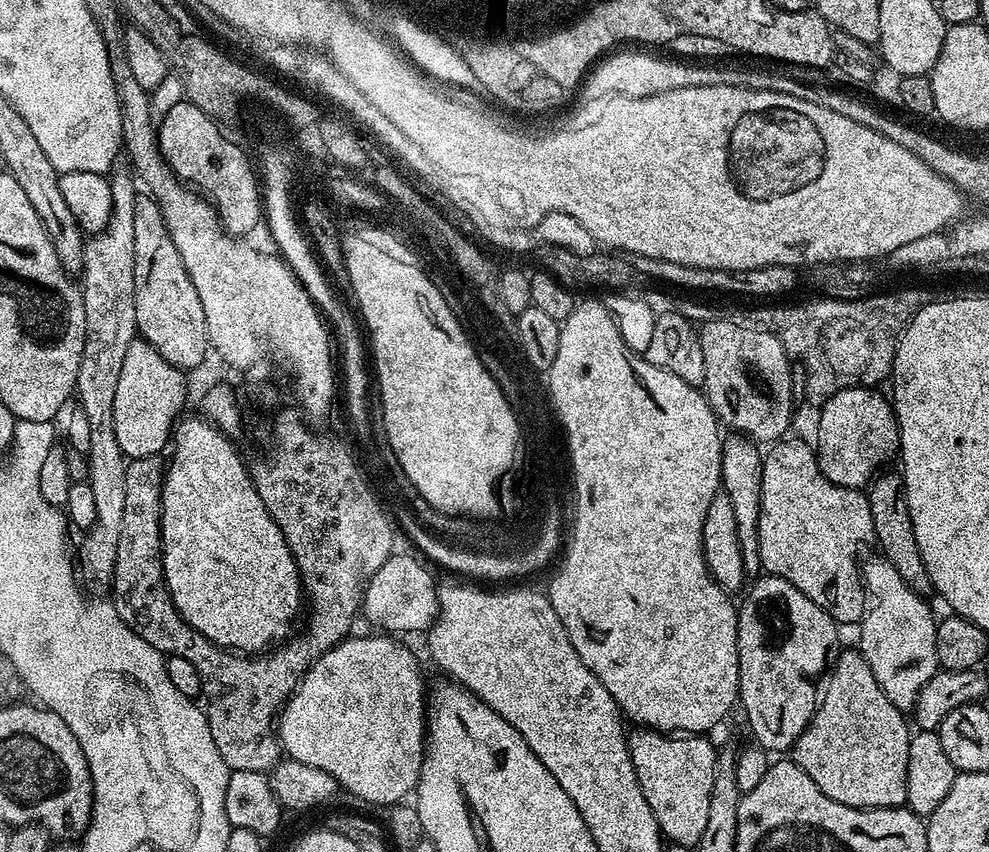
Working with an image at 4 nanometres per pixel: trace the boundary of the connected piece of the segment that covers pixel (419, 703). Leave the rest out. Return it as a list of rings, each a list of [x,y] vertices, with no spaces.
[[[388,634],[352,636],[310,665],[292,699],[280,709],[278,735],[283,751],[306,766],[326,770],[337,785],[368,804],[395,806],[420,782],[426,747],[426,688],[416,656]]]

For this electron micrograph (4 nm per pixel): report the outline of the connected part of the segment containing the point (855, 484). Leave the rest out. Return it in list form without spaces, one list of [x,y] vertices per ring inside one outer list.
[[[868,386],[847,388],[834,394],[819,405],[820,425],[816,428],[816,461],[826,478],[838,486],[863,489],[872,483],[874,477],[891,460],[897,459],[900,450],[900,427],[896,424],[896,413],[887,395],[879,396],[876,390]]]

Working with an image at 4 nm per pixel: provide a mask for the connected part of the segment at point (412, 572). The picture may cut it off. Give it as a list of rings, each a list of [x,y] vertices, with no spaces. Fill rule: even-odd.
[[[393,554],[377,571],[372,573],[362,593],[362,616],[369,625],[383,630],[388,634],[400,634],[396,632],[420,632],[431,628],[440,610],[440,597],[438,584],[432,581],[432,576],[412,556],[400,556]]]

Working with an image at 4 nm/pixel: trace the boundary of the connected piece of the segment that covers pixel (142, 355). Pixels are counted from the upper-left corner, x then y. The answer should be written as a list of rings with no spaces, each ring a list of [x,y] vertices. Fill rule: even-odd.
[[[135,339],[130,342],[126,358],[122,362],[122,374],[118,374],[118,391],[114,393],[114,438],[118,438],[118,446],[127,449],[128,460],[146,458],[151,450],[160,454],[169,447],[170,437],[181,419],[180,411],[184,408],[184,399],[188,396],[188,384],[184,381],[185,373],[176,368],[162,354],[154,350],[145,340]]]

